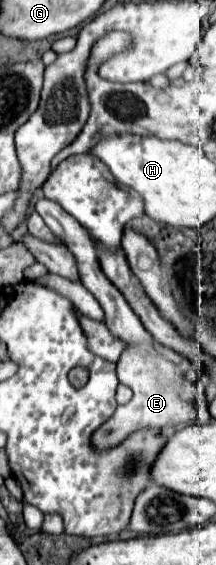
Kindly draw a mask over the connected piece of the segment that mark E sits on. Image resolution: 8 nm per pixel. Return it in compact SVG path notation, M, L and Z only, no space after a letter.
M49 199L37 203L37 213L43 217L45 225L67 243L69 251L75 255L81 273L81 283L93 293L93 297L99 301L101 309L105 311L105 325L109 333L127 343L125 351L117 361L117 377L123 385L127 385L133 391L133 397L127 405L119 405L117 411L99 427L99 431L91 435L91 445L105 451L123 443L131 433L141 429L163 429L173 423L195 423L197 405L191 399L185 399L181 395L181 381L185 379L185 373L175 363L159 355L159 351L153 347L153 337L149 335L149 331L143 327L139 317L131 311L121 291L103 275L87 229L77 219L67 215L63 207L55 205L55 201Z

